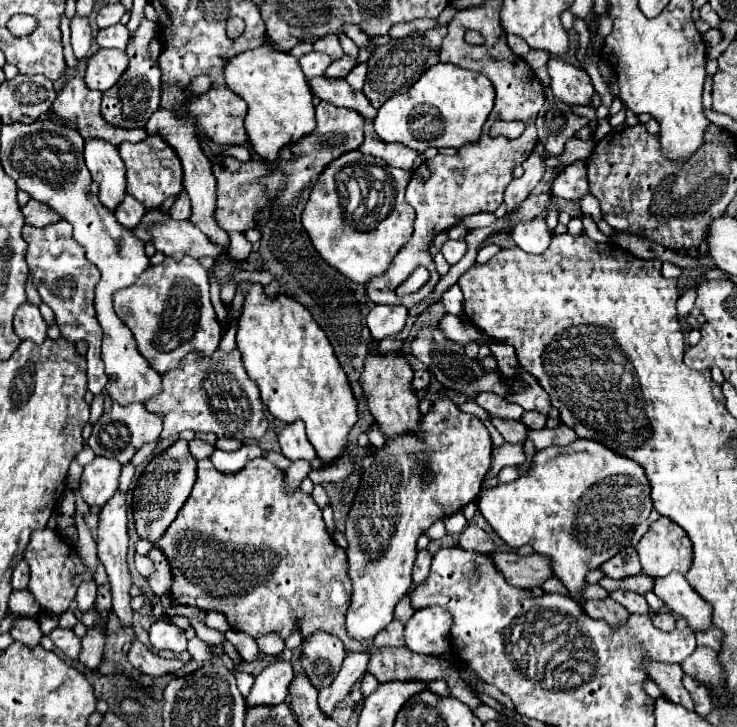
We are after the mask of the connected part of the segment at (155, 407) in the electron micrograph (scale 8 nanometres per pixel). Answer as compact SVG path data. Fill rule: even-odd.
M218 349L210 357L188 353L186 359L180 361L178 369L162 375L162 387L162 393L144 405L148 411L164 415L164 431L158 441L143 445L135 453L130 461L134 466L146 461L159 441L170 435L178 435L184 429L214 433L218 437L234 437L240 441L260 439L268 429L260 391L244 371L238 349L232 353L222 353Z

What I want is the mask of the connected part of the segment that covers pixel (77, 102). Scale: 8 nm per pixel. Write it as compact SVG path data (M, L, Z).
M72 77L66 81L64 89L58 93L56 101L52 103L50 111L48 111L48 119L52 123L74 123L78 133L84 137L84 139L90 139L90 137L100 137L112 145L120 145L122 141L130 141L130 143L138 143L142 139L146 139L146 129L144 127L136 127L132 131L124 131L124 127L108 127L108 123L104 123L102 115L100 115L100 99L102 99L102 93L100 91L92 91L86 87L86 83L80 79L80 77Z

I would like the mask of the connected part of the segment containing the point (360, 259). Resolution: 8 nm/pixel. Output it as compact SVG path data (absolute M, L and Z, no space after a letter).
M348 151L346 155L340 155L332 163L332 167L326 167L326 171L318 177L310 199L302 211L302 225L308 231L310 241L320 253L320 257L354 283L368 283L372 277L382 275L412 235L416 215L404 199L408 179L410 173L392 167L372 155L364 155L362 151Z

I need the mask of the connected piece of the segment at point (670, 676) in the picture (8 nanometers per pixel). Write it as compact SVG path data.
M646 659L646 673L650 679L654 679L654 683L658 685L658 689L662 691L662 695L666 699L670 699L672 703L680 703L686 709L694 709L694 703L688 695L688 691L682 685L682 667L676 663L660 663L654 659Z

